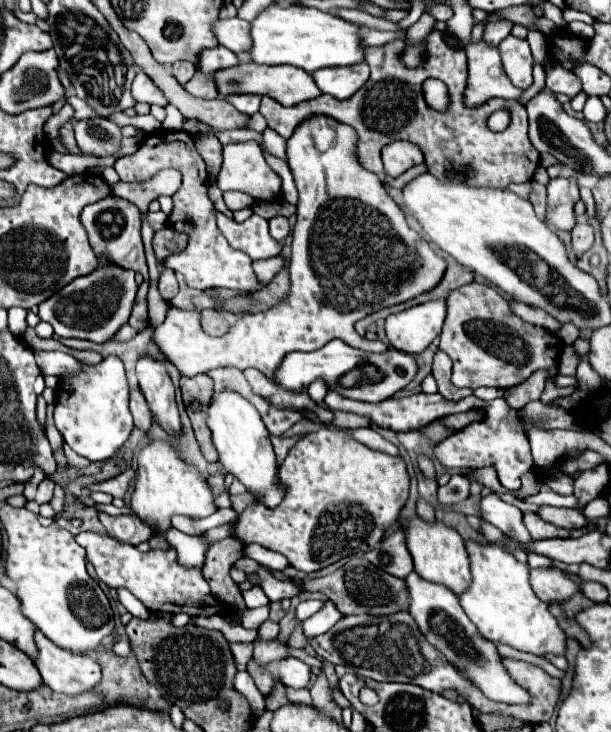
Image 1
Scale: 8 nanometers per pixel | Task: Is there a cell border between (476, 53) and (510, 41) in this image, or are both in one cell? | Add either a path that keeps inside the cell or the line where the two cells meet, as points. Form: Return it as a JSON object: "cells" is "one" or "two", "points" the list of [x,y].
{"cells":"two","points":[[498,47],[500,61],[502,61],[505,74],[508,76],[511,84],[516,89],[521,89],[522,91]]}

